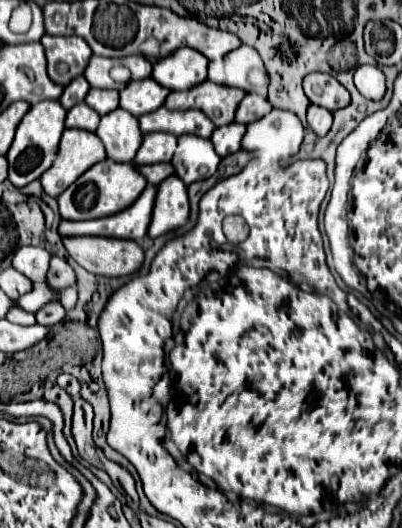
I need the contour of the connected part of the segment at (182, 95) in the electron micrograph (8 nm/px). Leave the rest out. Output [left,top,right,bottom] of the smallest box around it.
[164,80,242,126]

